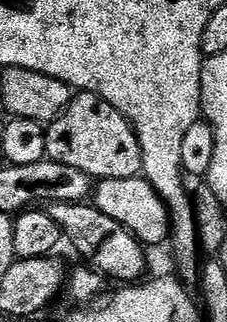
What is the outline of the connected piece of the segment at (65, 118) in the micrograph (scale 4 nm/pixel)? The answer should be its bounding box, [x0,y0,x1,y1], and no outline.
[46,92,142,179]

